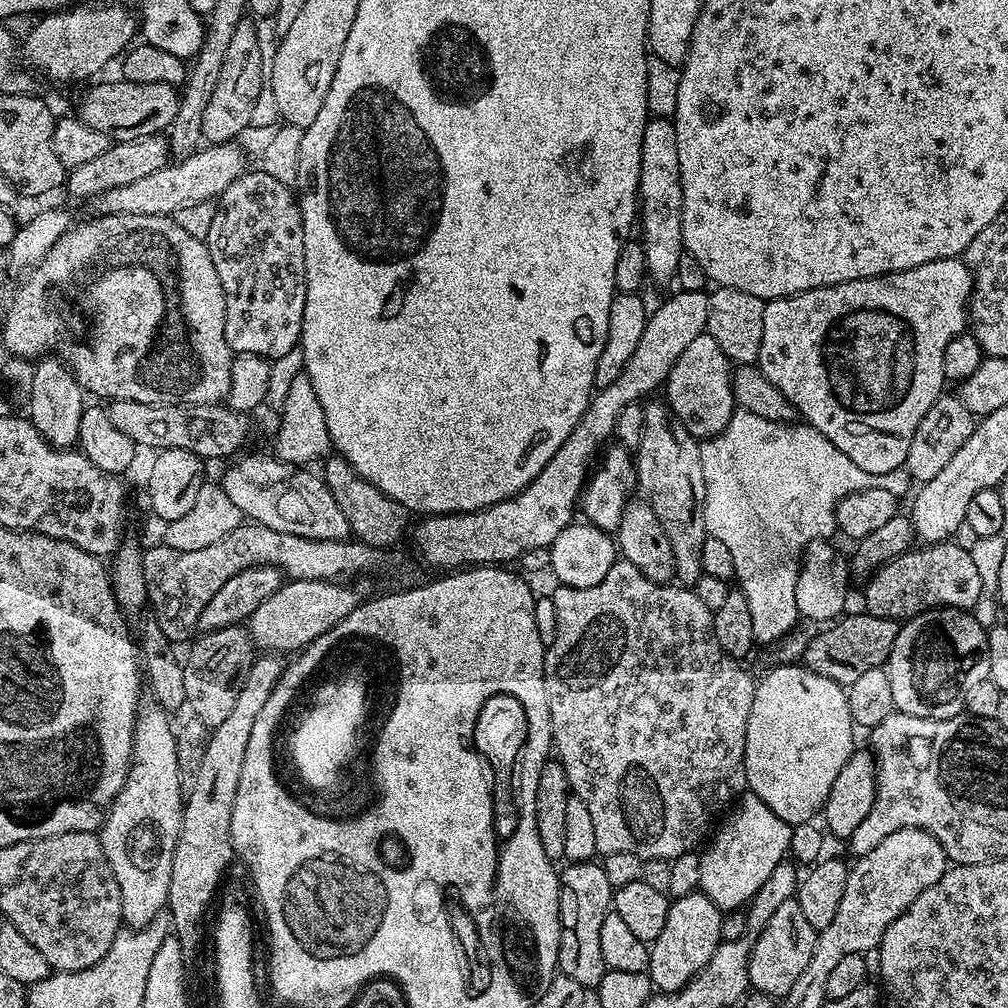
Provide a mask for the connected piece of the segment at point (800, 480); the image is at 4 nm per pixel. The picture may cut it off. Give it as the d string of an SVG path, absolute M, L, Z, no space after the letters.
M743 410L733 412L730 422L717 436L705 439L700 445L702 478L706 482L704 521L710 536L718 538L730 550L734 558L734 577L738 590L746 598L750 619L754 625L756 644L771 646L789 631L789 612L795 609L794 590L798 582L801 559L809 546L815 545L823 536L837 531L836 507L846 494L858 490L885 488L903 494L910 485L907 471L890 474L866 474L846 454L830 442L818 430L803 422L785 422L762 418Z

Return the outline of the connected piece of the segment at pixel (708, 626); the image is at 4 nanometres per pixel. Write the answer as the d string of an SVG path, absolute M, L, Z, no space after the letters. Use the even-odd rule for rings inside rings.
M620 558L614 566L610 566L606 578L602 578L598 586L556 586L556 589L550 592L550 599L554 602L554 610L558 614L558 630L554 634L554 642L547 645L544 653L544 681L552 719L550 731L552 740L556 743L555 755L566 770L571 795L586 802L586 810L590 810L590 819L594 821L594 842L601 857L625 852L634 854L643 861L670 862L682 854L697 851L705 843L710 829L717 823L721 813L748 788L744 765L746 722L750 718L750 706L754 702L756 680L740 665L743 663L737 657L726 654L722 646L718 646L714 638L713 610L698 598L696 591L688 586L672 587L671 583L650 582L650 578L646 578L646 574L638 570L638 566Z

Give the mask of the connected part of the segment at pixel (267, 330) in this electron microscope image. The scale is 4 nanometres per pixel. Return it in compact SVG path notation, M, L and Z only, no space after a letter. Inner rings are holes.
M245 170L219 196L206 243L226 298L226 342L233 353L258 354L269 362L295 353L306 310L306 250L304 223L293 189L265 172Z

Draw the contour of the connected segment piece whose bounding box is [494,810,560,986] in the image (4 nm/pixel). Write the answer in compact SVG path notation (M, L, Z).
M526 810L520 819L518 830L510 837L510 842L499 849L499 857L506 858L512 865L501 863L498 868L498 879L494 884L494 892L504 903L504 912L509 916L511 927L520 933L524 940L536 944L530 960L533 964L531 983L546 986L551 982L553 973L548 972L547 960L552 966L558 965L558 946L560 945L560 878L554 862L546 858L546 850L542 850L542 841L538 839L536 817Z

